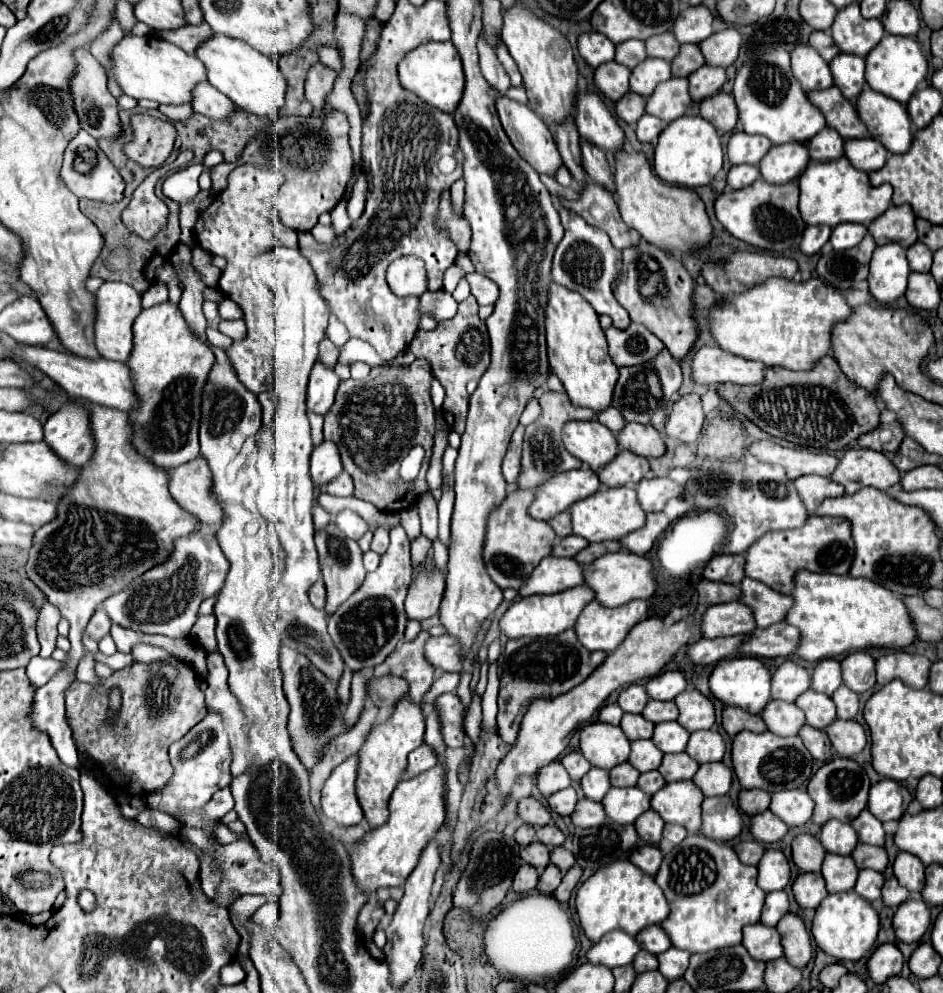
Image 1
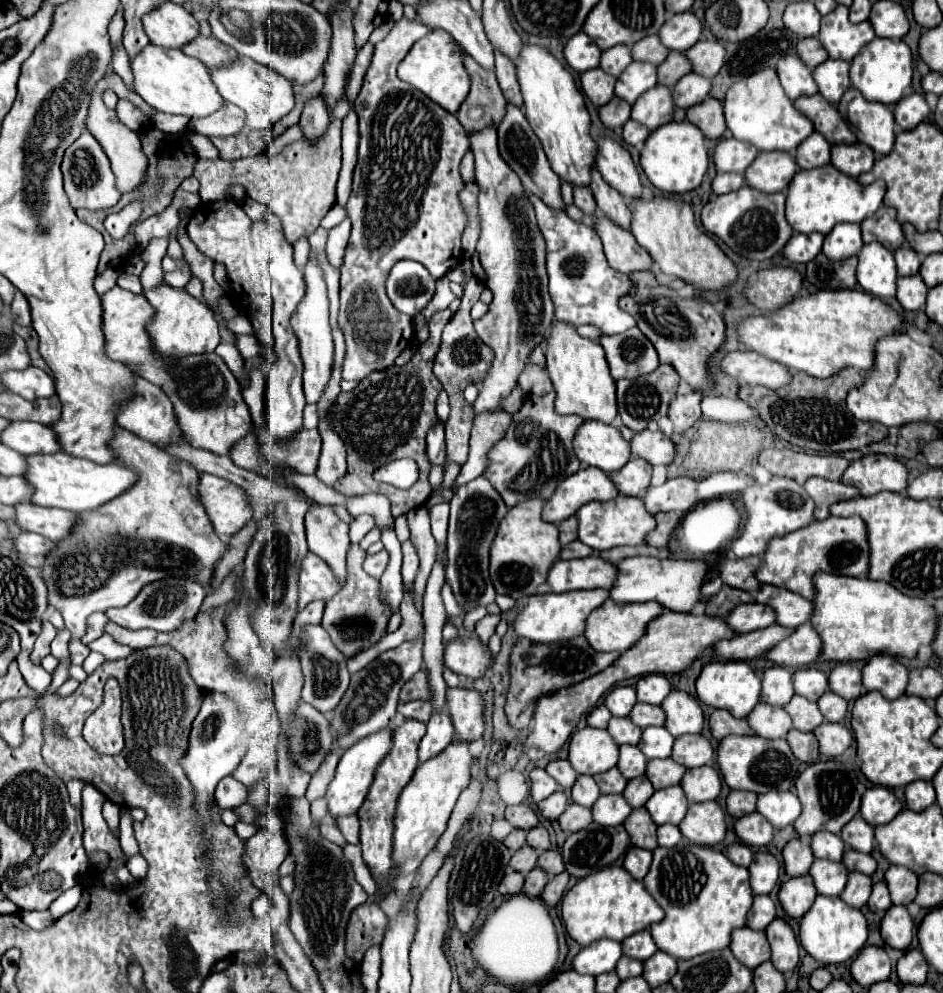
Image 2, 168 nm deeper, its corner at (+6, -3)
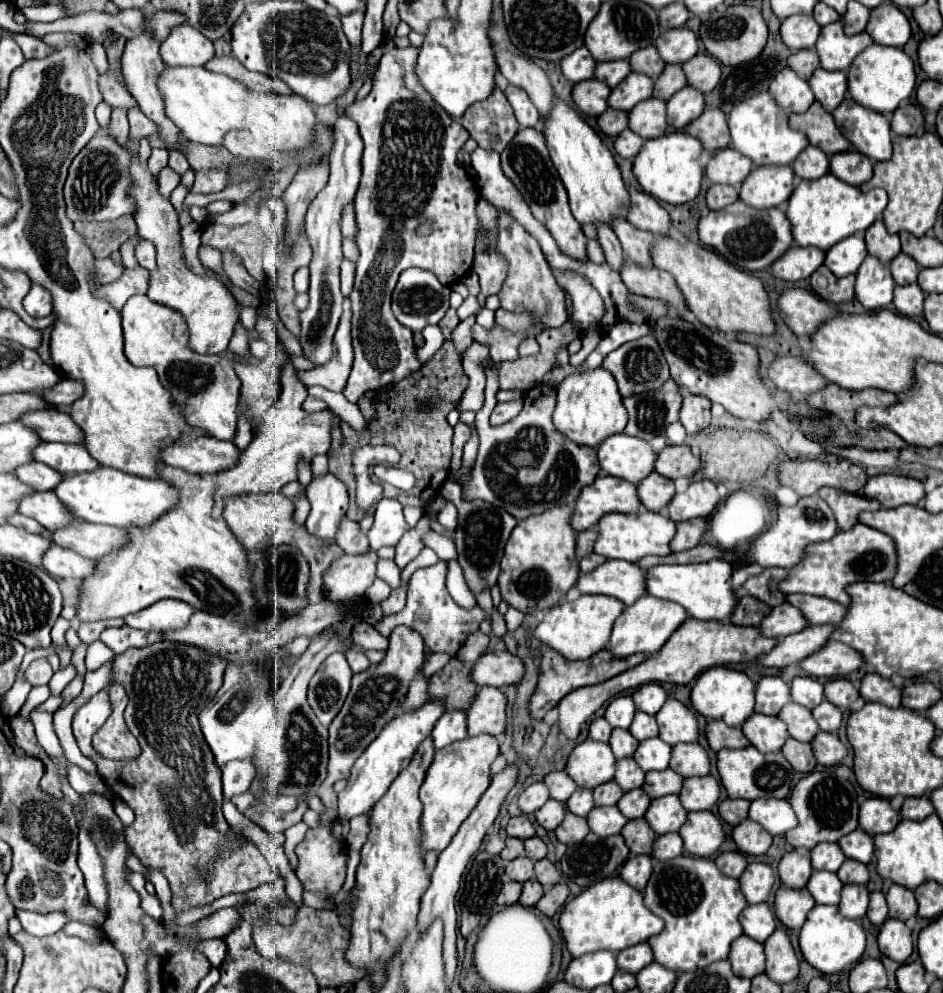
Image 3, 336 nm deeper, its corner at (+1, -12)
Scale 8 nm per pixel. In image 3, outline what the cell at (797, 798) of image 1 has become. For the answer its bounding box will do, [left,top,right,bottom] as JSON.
[750,800,798,836]

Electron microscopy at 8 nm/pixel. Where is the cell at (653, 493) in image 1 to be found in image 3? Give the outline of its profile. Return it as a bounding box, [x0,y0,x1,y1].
[666,480,720,522]

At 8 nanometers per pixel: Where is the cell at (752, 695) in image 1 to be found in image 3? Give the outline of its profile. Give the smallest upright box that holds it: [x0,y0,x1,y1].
[692,666,756,726]

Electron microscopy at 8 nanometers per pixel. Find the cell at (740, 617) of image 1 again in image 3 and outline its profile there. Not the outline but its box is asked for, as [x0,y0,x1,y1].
[760,604,806,638]

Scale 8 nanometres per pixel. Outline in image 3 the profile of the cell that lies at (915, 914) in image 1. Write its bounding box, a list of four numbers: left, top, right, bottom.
[878,918,912,964]

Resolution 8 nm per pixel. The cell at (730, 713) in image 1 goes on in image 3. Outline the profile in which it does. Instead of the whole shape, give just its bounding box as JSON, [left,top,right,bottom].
[706,720,750,752]

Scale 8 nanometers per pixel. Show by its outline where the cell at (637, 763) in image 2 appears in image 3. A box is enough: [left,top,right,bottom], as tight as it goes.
[614,758,644,792]

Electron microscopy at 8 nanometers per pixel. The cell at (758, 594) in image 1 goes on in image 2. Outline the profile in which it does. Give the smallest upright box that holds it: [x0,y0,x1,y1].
[755,585,813,627]

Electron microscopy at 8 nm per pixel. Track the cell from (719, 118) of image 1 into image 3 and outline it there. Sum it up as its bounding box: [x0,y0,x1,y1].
[684,108,730,152]

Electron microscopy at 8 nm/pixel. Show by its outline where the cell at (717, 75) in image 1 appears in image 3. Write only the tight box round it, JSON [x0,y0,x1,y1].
[668,86,704,128]

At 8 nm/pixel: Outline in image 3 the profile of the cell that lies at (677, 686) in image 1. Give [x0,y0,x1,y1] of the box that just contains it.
[632,684,668,716]

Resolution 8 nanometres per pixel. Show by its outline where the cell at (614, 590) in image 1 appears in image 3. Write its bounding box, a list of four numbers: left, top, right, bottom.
[646,558,736,620]

